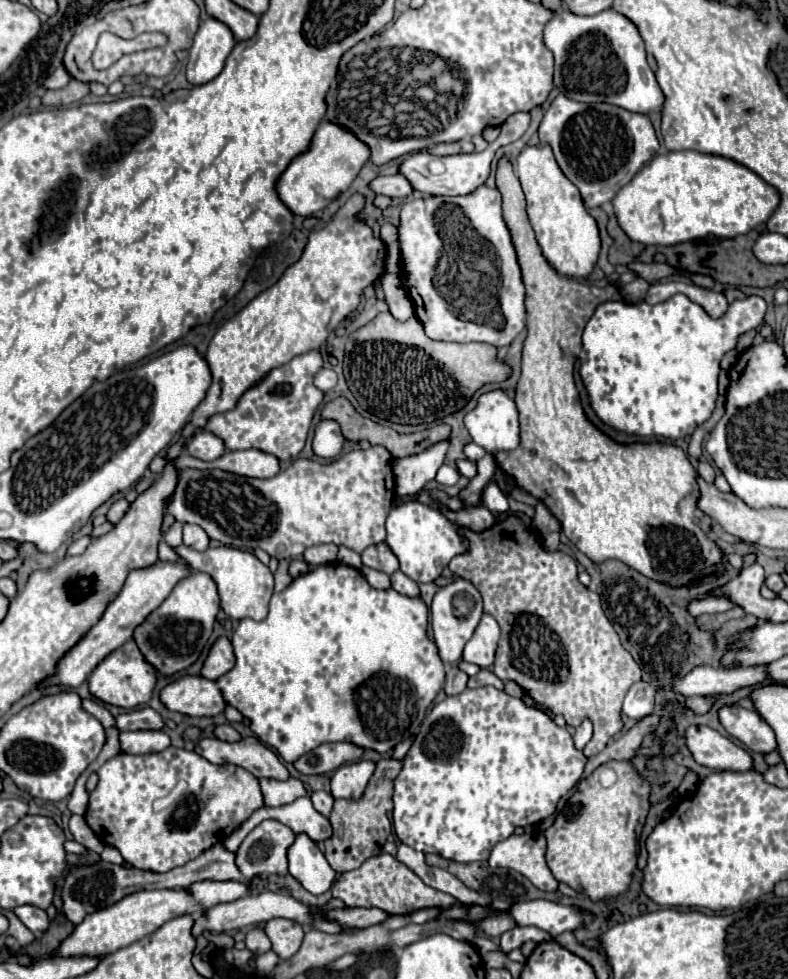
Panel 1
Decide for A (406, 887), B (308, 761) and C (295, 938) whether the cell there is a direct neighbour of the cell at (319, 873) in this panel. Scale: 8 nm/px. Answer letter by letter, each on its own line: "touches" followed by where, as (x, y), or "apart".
A: touches (334, 882)
B: apart
C: apart

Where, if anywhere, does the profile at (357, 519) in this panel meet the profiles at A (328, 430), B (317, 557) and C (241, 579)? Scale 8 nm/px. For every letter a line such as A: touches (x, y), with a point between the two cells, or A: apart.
A: touches (328, 460)
B: touches (319, 544)
C: touches (232, 546)

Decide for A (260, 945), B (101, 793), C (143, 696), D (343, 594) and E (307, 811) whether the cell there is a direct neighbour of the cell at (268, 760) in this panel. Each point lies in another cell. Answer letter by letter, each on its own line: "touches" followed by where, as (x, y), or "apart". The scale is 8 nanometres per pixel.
A: apart
B: touches (226, 763)
C: apart
D: touches (269, 748)
E: apart

